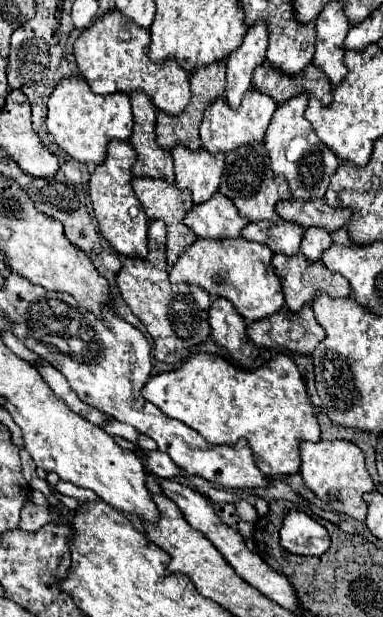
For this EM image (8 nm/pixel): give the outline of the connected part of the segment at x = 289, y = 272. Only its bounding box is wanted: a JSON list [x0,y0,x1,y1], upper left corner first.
[273,255,349,309]

